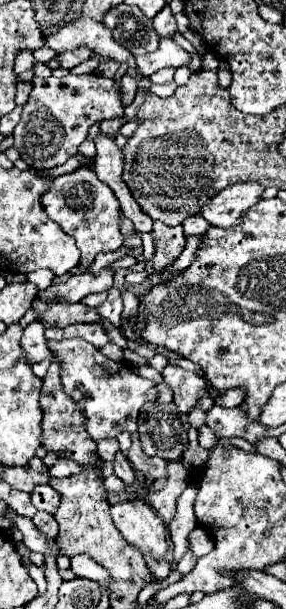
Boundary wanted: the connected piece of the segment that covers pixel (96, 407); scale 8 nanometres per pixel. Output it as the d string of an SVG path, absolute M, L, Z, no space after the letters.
M80 338L72 340L48 340L52 354L60 354L64 370L60 374L64 392L82 406L86 416L86 432L92 440L115 438L118 432L136 432L138 416L146 402L156 400L158 388L156 382L142 378L126 362L114 362L106 358L98 348L90 346Z

